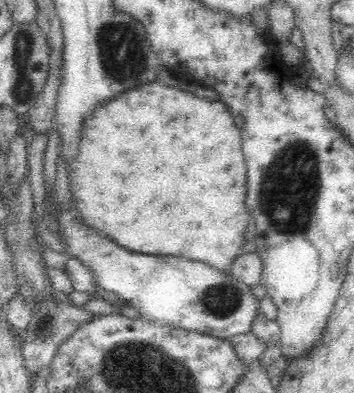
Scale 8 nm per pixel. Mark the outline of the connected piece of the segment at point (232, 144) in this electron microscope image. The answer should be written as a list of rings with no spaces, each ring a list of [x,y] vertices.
[[[156,79],[141,82],[138,86],[123,90],[109,99],[99,102],[83,119],[78,129],[74,155],[68,161],[69,185],[73,203],[90,227],[101,231],[115,244],[127,249],[151,255],[173,255],[205,262],[218,270],[229,269],[232,261],[245,246],[245,233],[252,225],[245,208],[246,161],[242,152],[241,128],[233,122],[234,115],[219,100],[209,101],[177,87],[167,87]]]

